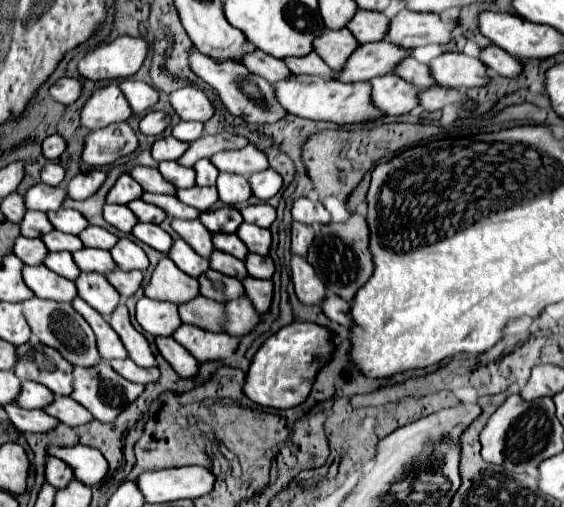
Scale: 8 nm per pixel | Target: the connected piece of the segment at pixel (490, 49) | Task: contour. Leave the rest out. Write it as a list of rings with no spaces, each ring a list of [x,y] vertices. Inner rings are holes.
[[[494,44],[482,48],[480,60],[484,60],[486,66],[488,66],[492,72],[500,74],[500,76],[514,78],[514,76],[518,76],[518,74],[522,72],[522,64],[520,64],[518,60],[514,60],[508,52],[504,52],[502,48],[498,48],[498,46],[494,46]]]

